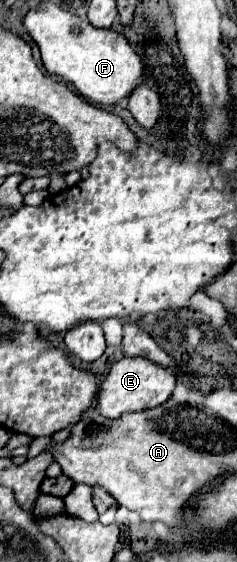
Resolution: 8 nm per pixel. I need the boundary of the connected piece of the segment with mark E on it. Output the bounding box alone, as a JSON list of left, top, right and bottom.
[98,358,176,418]

